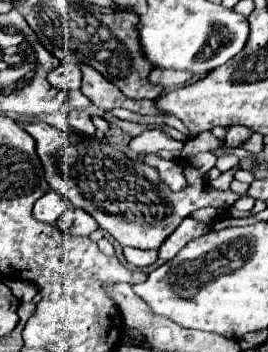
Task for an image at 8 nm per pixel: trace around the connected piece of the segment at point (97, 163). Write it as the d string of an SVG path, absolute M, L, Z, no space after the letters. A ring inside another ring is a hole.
M45 122L25 124L23 130L35 140L35 150L45 168L45 180L49 186L65 196L73 206L89 212L97 220L99 228L109 232L121 246L157 250L181 224L181 220L197 208L229 208L243 198L243 194L235 194L231 190L213 190L203 176L191 176L191 158L183 170L187 176L187 188L183 192L171 192L171 188L159 180L155 168L143 164L141 156L129 158L125 152L93 136L83 136L79 132L65 134ZM63 146L65 154L57 154L63 150Z

